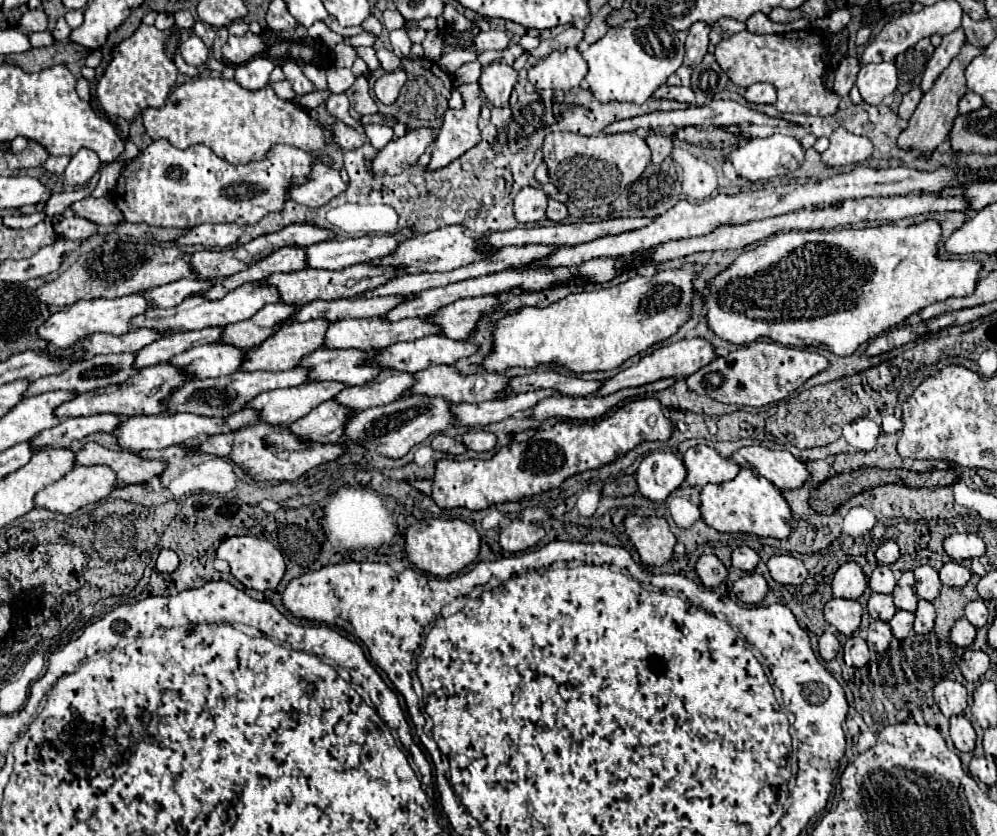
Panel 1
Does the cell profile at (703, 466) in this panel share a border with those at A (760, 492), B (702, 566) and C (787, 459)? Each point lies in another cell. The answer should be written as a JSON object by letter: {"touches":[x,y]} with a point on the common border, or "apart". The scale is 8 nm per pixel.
{"A":{"touches":[720,483]},"B":"apart","C":{"touches":[736,463]}}

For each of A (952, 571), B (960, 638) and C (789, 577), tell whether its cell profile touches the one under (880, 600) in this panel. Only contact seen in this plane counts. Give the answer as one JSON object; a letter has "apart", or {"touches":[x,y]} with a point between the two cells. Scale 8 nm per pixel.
{"A":"apart","B":"apart","C":"apart"}

